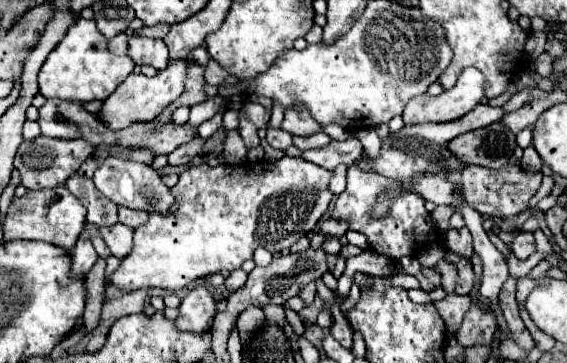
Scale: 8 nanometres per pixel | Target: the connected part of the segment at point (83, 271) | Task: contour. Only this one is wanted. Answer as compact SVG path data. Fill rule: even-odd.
M87 229L81 231L79 235L79 241L71 253L71 259L73 259L73 273L75 275L87 275L91 271L91 267L95 265L97 261L97 253L91 245L91 239L89 239L89 233Z

